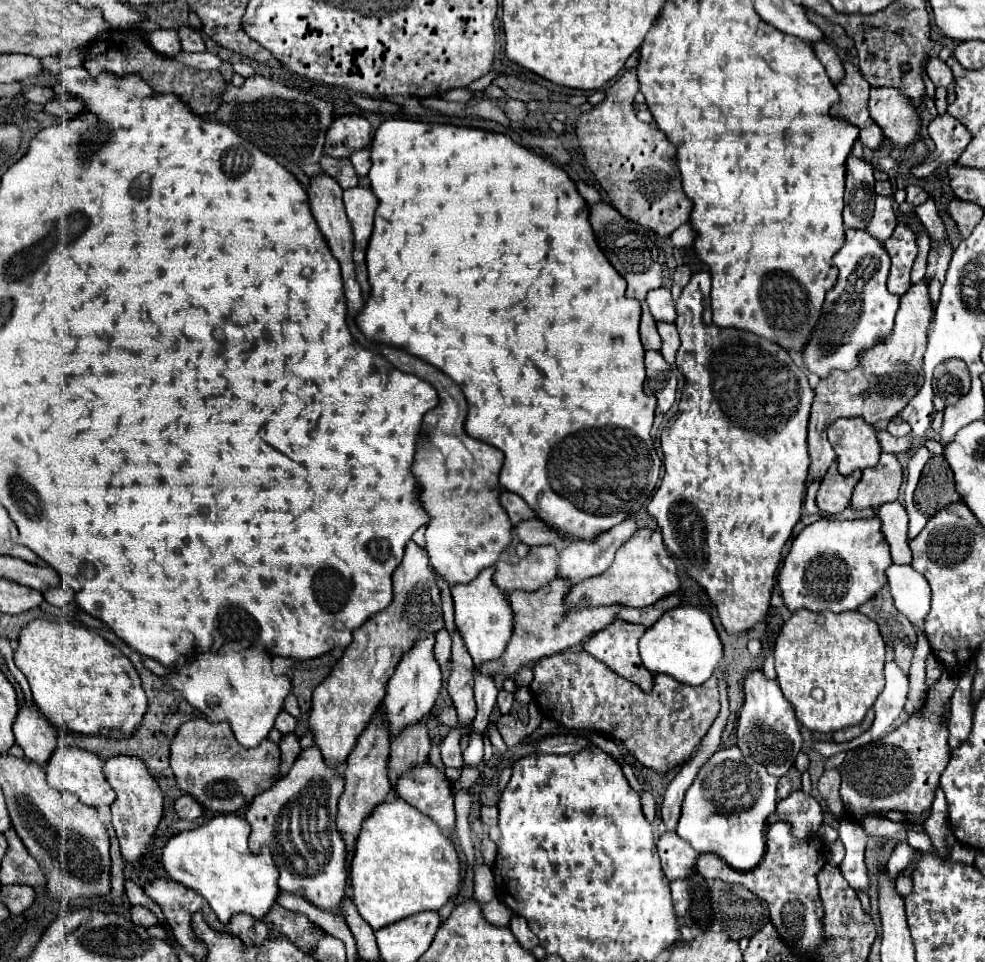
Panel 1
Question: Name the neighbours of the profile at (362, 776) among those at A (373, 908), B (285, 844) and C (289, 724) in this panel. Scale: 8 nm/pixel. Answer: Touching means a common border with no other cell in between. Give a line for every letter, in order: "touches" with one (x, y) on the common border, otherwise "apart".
A: touches (361, 828)
B: touches (336, 818)
C: apart

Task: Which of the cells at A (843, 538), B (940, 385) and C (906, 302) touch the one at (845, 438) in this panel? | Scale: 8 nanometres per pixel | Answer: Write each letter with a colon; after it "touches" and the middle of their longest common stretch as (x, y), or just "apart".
A: apart
B: apart
C: touches (840, 418)

